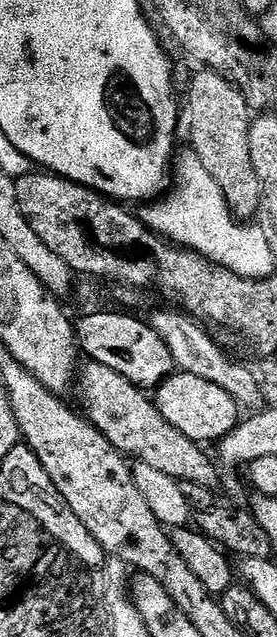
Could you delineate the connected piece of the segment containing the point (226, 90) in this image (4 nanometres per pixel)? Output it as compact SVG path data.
M205 68L184 90L184 122L190 125L189 145L200 156L200 164L208 168L212 180L220 184L224 200L228 200L230 211L239 220L250 220L260 208L260 180L256 168L252 168L252 152L248 148L248 136L252 111L242 93L228 79L214 70Z

